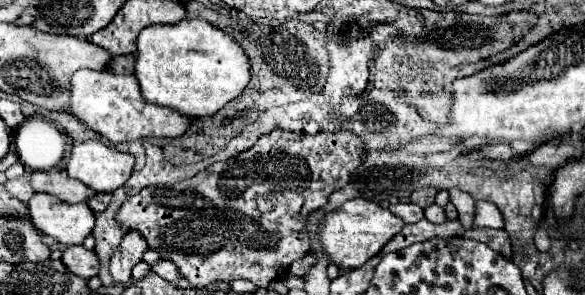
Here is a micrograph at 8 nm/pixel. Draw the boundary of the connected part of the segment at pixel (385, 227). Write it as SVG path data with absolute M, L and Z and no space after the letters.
M363 198L349 200L341 204L341 208L327 212L319 226L319 240L323 244L323 252L331 264L339 268L339 272L347 272L353 268L363 266L369 258L381 252L381 248L401 232L405 222L391 214L387 208L381 208L379 204Z

